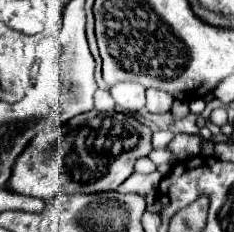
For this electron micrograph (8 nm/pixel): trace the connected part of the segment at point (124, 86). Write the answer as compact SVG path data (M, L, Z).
M117 83L109 91L119 111L123 111L124 114L134 115L132 113L145 107L145 87L137 83Z

